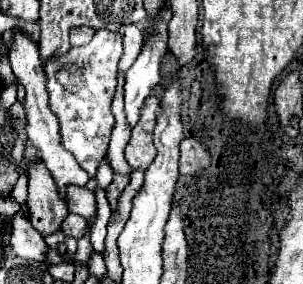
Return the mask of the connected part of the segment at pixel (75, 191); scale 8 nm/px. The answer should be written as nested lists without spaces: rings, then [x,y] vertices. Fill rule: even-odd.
[[[68,186],[68,210],[80,214],[84,218],[92,218],[96,214],[96,198],[94,192],[86,190],[84,186]]]

